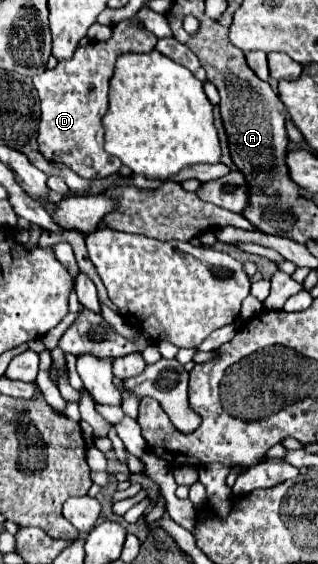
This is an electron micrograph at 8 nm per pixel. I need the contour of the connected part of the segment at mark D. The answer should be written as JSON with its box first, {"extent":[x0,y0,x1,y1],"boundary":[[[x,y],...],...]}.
{"extent":[33,21,157,179],"boundary":[[[121,21],[113,29],[109,41],[91,41],[79,47],[69,61],[61,61],[55,69],[47,69],[33,77],[33,83],[41,99],[41,123],[39,123],[39,151],[49,161],[61,161],[71,167],[79,177],[99,179],[119,173],[119,159],[101,157],[103,151],[103,123],[101,117],[107,113],[107,89],[113,75],[113,67],[123,53],[147,53],[155,47],[157,37],[139,29],[137,21]]]}

